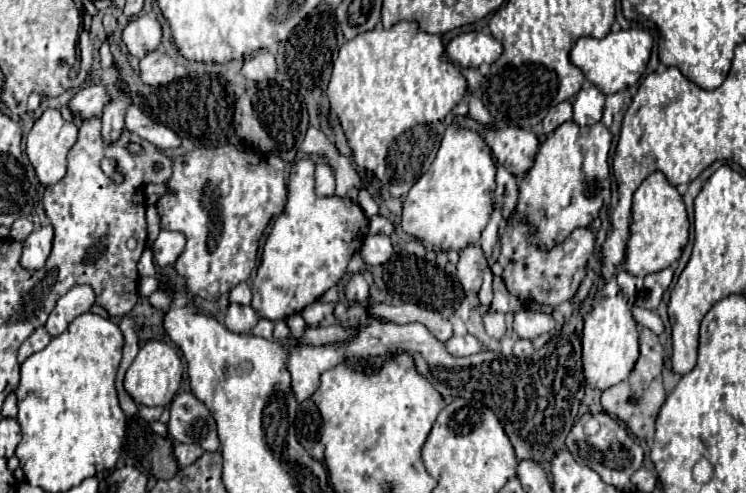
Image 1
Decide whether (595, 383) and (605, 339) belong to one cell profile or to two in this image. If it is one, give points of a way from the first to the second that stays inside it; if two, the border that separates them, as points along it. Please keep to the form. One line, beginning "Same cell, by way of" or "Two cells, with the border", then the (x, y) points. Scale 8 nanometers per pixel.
Same cell, by way of (604, 360)

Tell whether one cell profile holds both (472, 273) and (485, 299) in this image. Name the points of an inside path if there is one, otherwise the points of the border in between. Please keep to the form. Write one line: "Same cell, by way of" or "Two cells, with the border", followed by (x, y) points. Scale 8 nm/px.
Two cells, with the border (478, 295), (483, 283), (483, 274), (485, 273), (484, 270), (487, 267), (489, 267)

